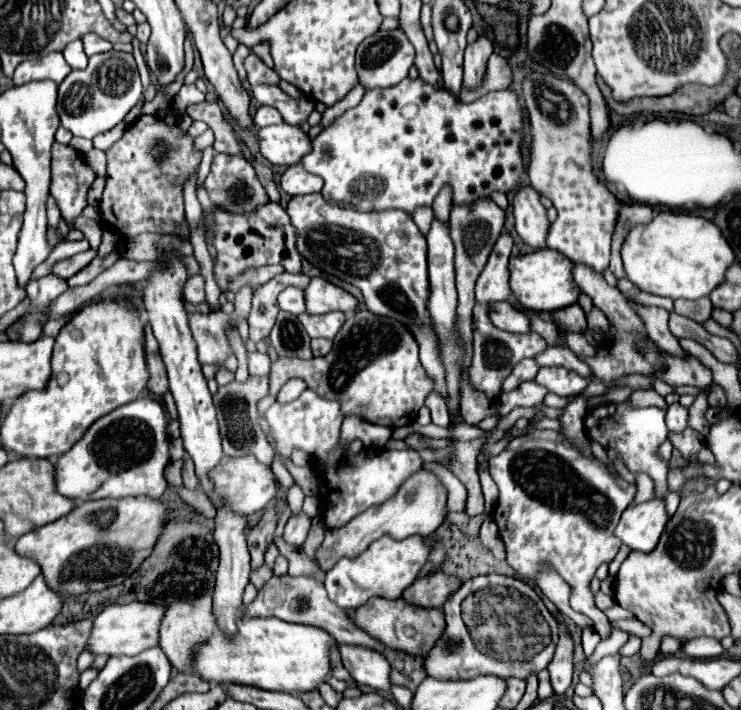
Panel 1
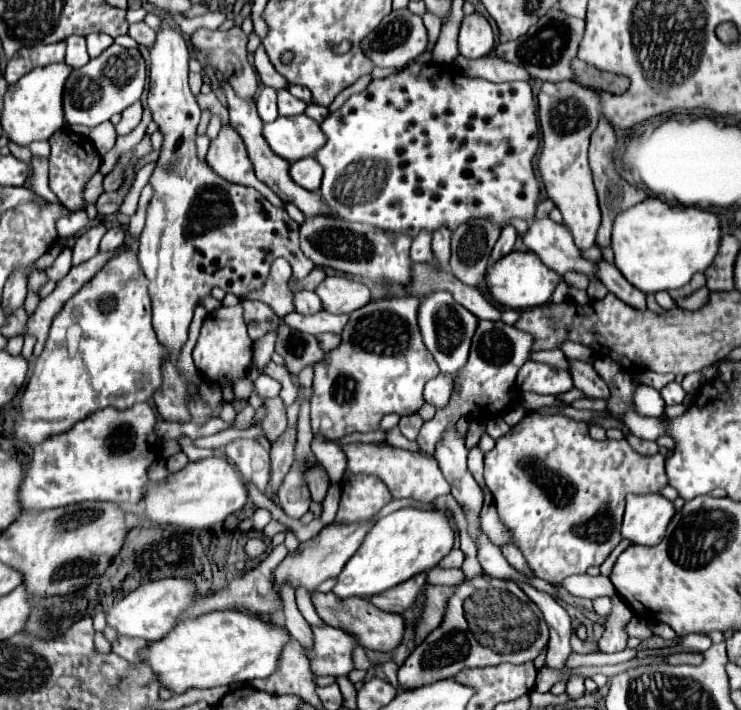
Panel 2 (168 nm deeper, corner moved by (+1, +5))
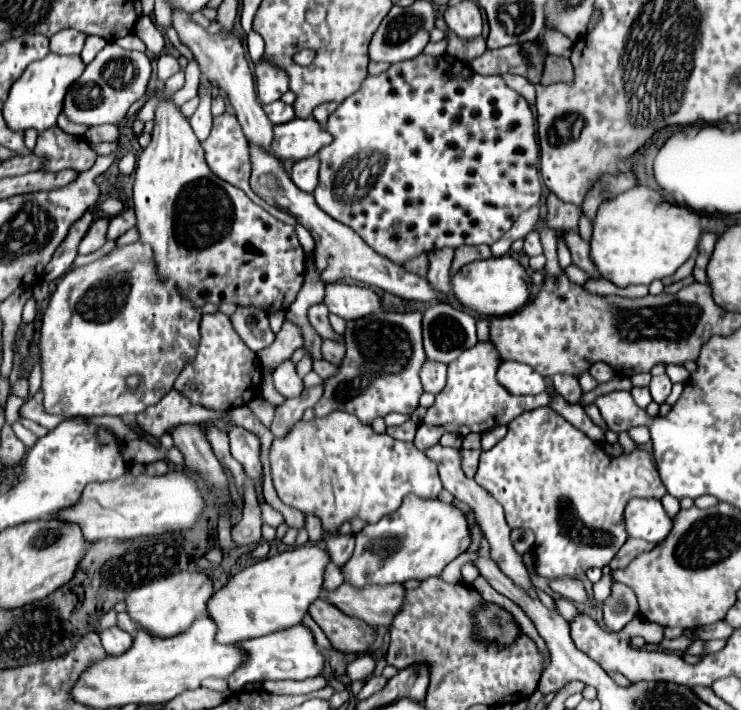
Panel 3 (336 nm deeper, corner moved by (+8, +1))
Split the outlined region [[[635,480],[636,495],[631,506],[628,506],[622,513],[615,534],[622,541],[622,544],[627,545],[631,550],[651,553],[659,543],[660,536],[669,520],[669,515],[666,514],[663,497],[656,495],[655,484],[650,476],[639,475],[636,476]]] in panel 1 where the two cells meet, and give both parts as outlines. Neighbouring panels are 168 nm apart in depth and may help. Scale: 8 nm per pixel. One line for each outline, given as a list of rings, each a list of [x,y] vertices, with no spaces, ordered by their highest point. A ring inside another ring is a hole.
[[[639,475],[636,476],[636,487],[637,492],[634,496],[634,500],[632,500],[631,505],[639,505],[640,503],[647,503],[647,501],[654,500],[658,498],[655,492],[655,484],[654,481],[650,478],[650,476]]]
[[[658,497],[647,503],[628,506],[621,515],[615,534],[631,550],[651,553],[658,545],[668,520],[663,497]]]

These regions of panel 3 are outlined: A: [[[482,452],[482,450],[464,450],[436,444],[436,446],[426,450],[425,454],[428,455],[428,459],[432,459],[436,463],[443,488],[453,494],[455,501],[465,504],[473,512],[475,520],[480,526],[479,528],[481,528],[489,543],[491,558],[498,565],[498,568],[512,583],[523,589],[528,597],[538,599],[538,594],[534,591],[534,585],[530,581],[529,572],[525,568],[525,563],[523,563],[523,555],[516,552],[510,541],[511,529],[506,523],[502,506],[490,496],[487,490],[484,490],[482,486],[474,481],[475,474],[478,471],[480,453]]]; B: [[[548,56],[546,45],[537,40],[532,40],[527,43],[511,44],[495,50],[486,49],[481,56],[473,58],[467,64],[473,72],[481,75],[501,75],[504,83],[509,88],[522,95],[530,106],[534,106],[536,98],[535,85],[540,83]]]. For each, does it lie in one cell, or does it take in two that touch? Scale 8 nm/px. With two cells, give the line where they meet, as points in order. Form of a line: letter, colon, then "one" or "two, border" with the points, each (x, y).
A: two, border (461, 449), (461, 470), (467, 477), (473, 479)
B: two, border (501, 75), (505, 72), (519, 74), (534, 85)

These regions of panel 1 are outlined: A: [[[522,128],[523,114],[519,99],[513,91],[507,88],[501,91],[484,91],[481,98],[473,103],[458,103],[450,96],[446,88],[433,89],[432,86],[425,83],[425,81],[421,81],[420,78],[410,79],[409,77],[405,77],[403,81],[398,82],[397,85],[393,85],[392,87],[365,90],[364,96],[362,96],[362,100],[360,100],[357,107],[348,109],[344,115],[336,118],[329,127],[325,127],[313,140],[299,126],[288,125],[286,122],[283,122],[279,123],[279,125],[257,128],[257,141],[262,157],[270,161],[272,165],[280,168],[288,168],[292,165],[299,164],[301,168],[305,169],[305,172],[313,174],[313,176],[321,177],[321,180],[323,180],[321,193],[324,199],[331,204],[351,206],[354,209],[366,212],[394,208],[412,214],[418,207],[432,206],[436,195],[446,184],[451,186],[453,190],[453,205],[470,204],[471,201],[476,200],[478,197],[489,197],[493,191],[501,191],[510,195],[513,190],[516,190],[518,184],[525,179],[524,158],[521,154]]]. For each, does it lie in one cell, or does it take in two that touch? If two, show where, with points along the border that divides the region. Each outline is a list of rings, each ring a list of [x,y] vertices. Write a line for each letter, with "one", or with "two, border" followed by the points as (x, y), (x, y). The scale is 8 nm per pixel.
A: two, border (311, 140), (311, 149), (300, 159), (299, 163)

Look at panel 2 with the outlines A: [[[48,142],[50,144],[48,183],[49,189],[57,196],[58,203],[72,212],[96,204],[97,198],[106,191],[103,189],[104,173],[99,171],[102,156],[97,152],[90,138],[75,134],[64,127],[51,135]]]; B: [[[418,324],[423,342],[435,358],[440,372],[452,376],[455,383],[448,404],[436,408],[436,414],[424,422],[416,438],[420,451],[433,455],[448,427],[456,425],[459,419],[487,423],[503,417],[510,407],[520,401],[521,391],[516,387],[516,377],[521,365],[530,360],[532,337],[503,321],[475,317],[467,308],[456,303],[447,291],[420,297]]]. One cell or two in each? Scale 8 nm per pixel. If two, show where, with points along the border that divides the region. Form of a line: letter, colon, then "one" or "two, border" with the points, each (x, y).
A: two, border (98, 171), (95, 171), (83, 185), (82, 199), (84, 207)
B: two, border (480, 319), (472, 335), (466, 361), (453, 378)

